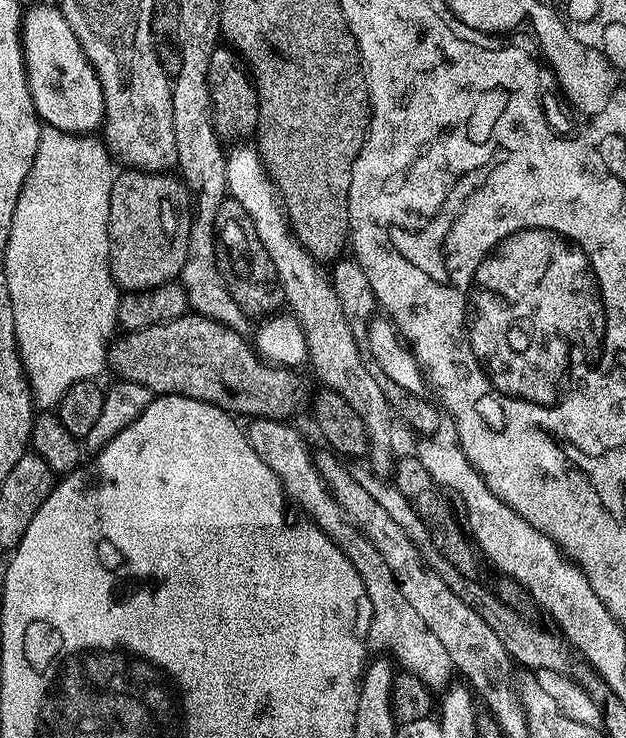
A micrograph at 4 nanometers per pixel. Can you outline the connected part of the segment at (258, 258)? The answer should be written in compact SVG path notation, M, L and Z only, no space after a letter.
M225 198L222 206L218 206L216 261L220 267L220 277L230 290L230 298L238 302L238 306L248 317L267 318L281 311L284 288L278 282L274 262L270 254L266 254L262 242L258 242L258 234L254 230L254 222L250 222L250 214L246 214L240 203L231 198Z

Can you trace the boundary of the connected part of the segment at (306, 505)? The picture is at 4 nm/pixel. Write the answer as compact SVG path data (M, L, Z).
M256 418L249 424L252 425L247 425L246 435L250 446L254 454L258 454L258 458L262 458L262 462L266 462L266 466L270 466L274 474L278 474L285 497L295 507L297 504L308 515L305 517L316 524L322 534L326 534L326 538L330 538L330 542L334 542L334 546L338 546L342 554L346 554L346 558L350 558L354 570L360 572L372 603L372 622L368 625L367 634L371 647L388 648L392 644L391 655L403 671L418 674L418 678L422 678L422 682L426 682L430 689L447 688L454 676L450 654L446 654L446 649L442 642L438 642L438 637L430 634L426 622L418 618L414 606L406 602L402 590L398 590L398 582L394 582L394 574L390 574L390 566L386 566L382 554L374 550L374 542L370 542L370 538L366 538L366 534L362 534L362 530L358 530L358 526L350 522L342 506L338 506L334 494L328 489L328 483L318 470L313 449L308 449L303 434L298 429L291 428L291 423L283 420Z

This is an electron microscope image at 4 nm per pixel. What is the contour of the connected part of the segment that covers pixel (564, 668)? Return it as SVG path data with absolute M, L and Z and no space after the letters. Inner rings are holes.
M368 466L353 467L351 473L358 482L358 486L362 486L362 490L366 490L366 494L371 494L386 510L386 514L390 514L390 518L394 518L394 522L398 522L398 526L402 526L402 530L406 530L406 538L410 538L410 542L414 542L414 546L418 546L422 558L426 558L426 562L439 574L442 582L446 582L446 586L450 586L450 590L454 590L454 594L458 594L458 598L462 598L462 602L466 602L466 606L470 606L470 610L477 612L486 621L486 626L490 626L490 630L494 630L494 634L498 634L498 639L502 641L502 646L506 646L506 654L510 654L513 665L520 667L521 664L524 670L531 670L533 673L538 670L554 670L565 674L572 672L570 670L573 653L570 651L569 645L559 635L554 632L553 634L546 632L531 624L530 621L523 620L516 613L517 609L504 603L495 591L490 592L483 588L479 579L468 580L462 574L458 574L458 570L454 570L454 566L450 566L450 562L446 562L446 558L442 558L438 546L434 546L434 542L430 542L430 533L426 530L426 526L422 526L422 518L418 518L418 514L414 514L414 506L410 506L410 502L406 502L406 498L402 498L402 490L398 490L395 483L389 482L385 477L377 476Z

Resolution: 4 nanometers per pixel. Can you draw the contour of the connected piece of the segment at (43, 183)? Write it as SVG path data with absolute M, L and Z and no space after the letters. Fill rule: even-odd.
M45 127L40 133L38 154L34 154L30 174L18 194L18 206L14 206L14 218L10 222L10 238L6 242L6 254L2 258L2 271L6 274L6 286L10 290L10 306L14 306L16 349L24 367L24 376L28 380L28 389L32 391L35 407L40 410L55 409L66 394L66 390L70 390L70 386L74 386L74 382L96 380L99 372L105 371L108 362L108 345L118 332L116 315L122 289L117 286L116 280L112 276L110 237L108 235L110 190L118 175L117 169L112 169L112 164L114 165L113 157L105 148L103 139L92 134L63 132L57 128Z

